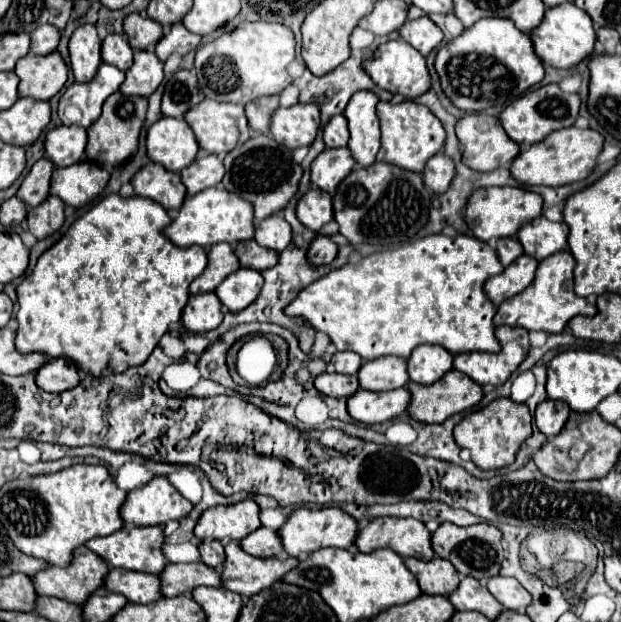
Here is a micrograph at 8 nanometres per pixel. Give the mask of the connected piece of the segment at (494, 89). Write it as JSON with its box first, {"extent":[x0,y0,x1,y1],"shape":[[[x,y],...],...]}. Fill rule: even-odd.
{"extent":[436,18,544,112],"shape":[[[482,18],[442,46],[436,56],[436,72],[452,104],[474,112],[508,106],[544,78],[544,66],[532,48],[530,36],[520,32],[508,18]]]}

